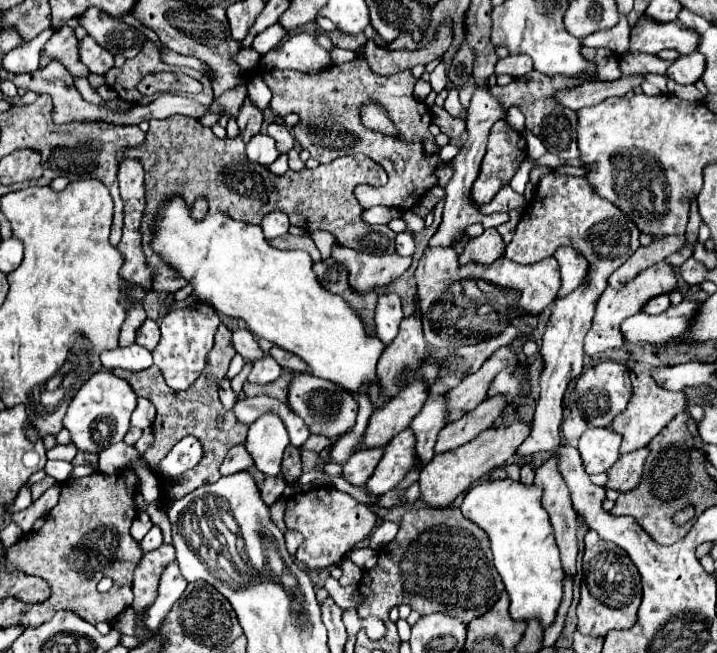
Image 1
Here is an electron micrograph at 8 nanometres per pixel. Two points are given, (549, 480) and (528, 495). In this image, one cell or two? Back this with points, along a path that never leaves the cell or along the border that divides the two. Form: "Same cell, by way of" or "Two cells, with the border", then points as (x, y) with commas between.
Two cells, with the border (535, 483), (542, 487), (541, 503), (544, 510), (548, 513), (554, 531), (562, 568)

